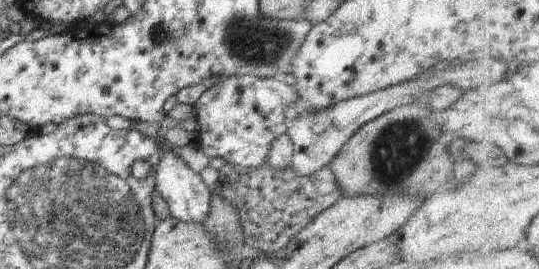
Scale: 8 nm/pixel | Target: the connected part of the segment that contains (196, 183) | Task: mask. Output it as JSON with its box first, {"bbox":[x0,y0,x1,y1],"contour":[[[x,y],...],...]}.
{"bbox":[155,145,211,223],"contour":[[[167,145],[161,146],[163,155],[155,171],[155,192],[163,197],[167,207],[169,207],[170,216],[183,223],[203,223],[205,217],[211,211],[210,195],[211,191],[206,187],[199,174],[194,173],[176,154],[176,149]]]}

